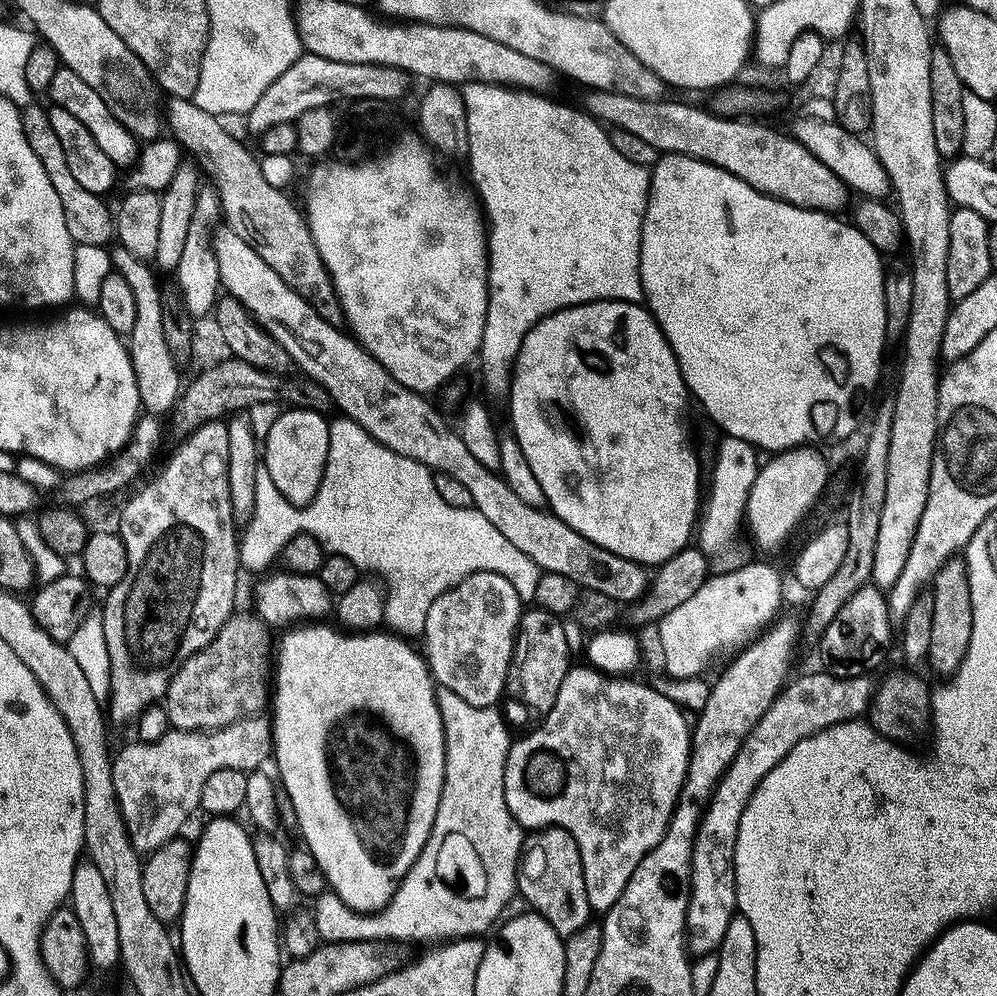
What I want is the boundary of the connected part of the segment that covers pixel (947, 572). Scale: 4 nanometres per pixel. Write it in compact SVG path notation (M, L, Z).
M963 557L952 559L938 572L931 595L934 598L934 619L928 664L943 678L950 678L961 668L973 638L973 595L970 594L967 561Z

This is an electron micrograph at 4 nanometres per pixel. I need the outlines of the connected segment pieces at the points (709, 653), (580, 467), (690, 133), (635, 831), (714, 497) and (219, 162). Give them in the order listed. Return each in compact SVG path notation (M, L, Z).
M748 564L741 572L709 578L694 598L667 614L658 624L667 675L673 680L703 677L716 656L730 651L735 644L743 645L752 628L767 629L777 619L780 608L785 607L785 583L779 570L768 564Z
M599 300L597 304L583 304L577 308L567 308L561 312L554 313L553 316L547 316L541 324L524 340L524 349L518 354L515 365L512 369L512 386L510 391L510 403L512 402L512 428L511 431L516 437L516 441L522 446L522 454L526 454L526 462L530 462L530 470L534 470L534 474L538 478L538 483L542 486L542 490L548 499L548 508L552 515L556 516L562 522L566 522L566 526L570 526L578 534L582 534L582 538L586 538L590 542L594 542L598 546L602 546L602 550L610 550L610 554L618 554L622 558L626 558L630 562L638 562L645 566L661 566L664 565L689 545L693 543L694 533L698 528L698 521L702 516L702 492L700 496L700 460L696 457L696 448L692 445L692 436L688 433L688 400L690 404L690 393L688 391L688 383L684 380L684 375L680 369L678 358L674 354L674 350L670 346L670 342L665 338L664 331L660 329L660 324L652 317L652 313L648 311L643 303L627 304L626 302L618 302L617 300Z
M589 91L588 95L588 105L586 105L586 111L593 120L599 120L601 124L607 126L609 129L615 130L621 128L626 130L630 134L635 134L638 138L643 138L645 142L650 142L650 146L654 146L654 150L658 150L662 154L667 154L669 156L689 156L695 160L701 160L707 164L713 164L718 166L722 170L726 170L730 174L734 174L734 178L738 178L746 182L751 186L752 189L758 190L760 193L773 197L778 201L782 201L788 205L794 205L795 208L800 209L810 209L812 211L826 212L829 214L838 214L839 211L844 209L849 200L850 196L845 184L837 177L839 176L833 169L824 162L821 158L813 155L804 145L796 141L791 135L787 133L780 133L772 128L762 126L760 124L748 124L747 119L737 118L737 119L724 119L721 116L713 114L711 111L705 110L703 112L700 108L691 108L688 104L668 104L669 102L657 102L655 100L639 100L638 98L624 97L622 94L606 93L606 92L594 92Z
M591 666L573 667L566 682L562 682L562 690L558 694L558 702L550 715L545 716L542 723L529 736L524 736L513 743L506 762L506 806L510 806L510 814L518 821L520 827L528 829L561 828L566 830L578 842L578 850L582 854L582 866L586 874L586 894L593 913L606 914L622 898L634 870L638 870L641 862L662 842L666 830L672 821L672 815L680 803L682 786L688 777L688 766L692 763L692 733L689 717L685 709L663 697L651 683L639 684L636 678L606 676Z
M731 438L721 441L720 453L716 456L716 469L712 472L712 493L709 496L707 493L706 511L698 532L699 547L712 558L731 546L732 539L739 534L740 528L742 532L748 511L748 499L762 467L762 460L759 460L761 457L751 444Z
M194 102L189 103L187 108L188 140L184 142L185 147L189 153L190 151L194 152L197 156L195 159L202 160L201 165L204 168L206 166L209 172L217 177L214 184L218 195L220 195L221 211L227 227L232 228L243 241L255 249L263 261L299 296L311 304L324 321L330 325L341 327L345 323L344 310L339 298L337 298L336 288L333 286L328 268L322 262L303 211L301 209L299 211L294 206L285 191L274 188L264 179L261 161L258 158L255 159L251 152L234 135L230 134L223 125L225 123L219 117L207 114Z

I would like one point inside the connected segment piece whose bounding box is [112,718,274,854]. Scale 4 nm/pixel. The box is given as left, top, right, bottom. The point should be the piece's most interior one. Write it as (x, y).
(159, 785)

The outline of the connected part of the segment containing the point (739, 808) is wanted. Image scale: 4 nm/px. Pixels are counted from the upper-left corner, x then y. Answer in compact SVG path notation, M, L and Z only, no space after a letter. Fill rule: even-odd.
M819 670L813 676L804 676L801 680L793 679L784 691L766 710L766 714L758 722L758 726L746 738L742 750L738 750L738 758L726 770L716 787L716 793L704 810L704 817L700 819L700 829L696 835L696 845L692 851L692 878L690 881L690 895L688 898L688 931L686 939L689 953L693 957L708 956L719 953L722 942L726 938L726 930L730 930L730 922L738 915L736 906L736 843L738 830L742 826L742 814L746 806L750 806L750 798L758 790L758 786L771 772L773 772L788 755L802 743L820 732L836 728L840 724L851 724L869 715L872 697L876 695L877 685L872 684L873 677L849 676L841 678L833 676L827 671Z

